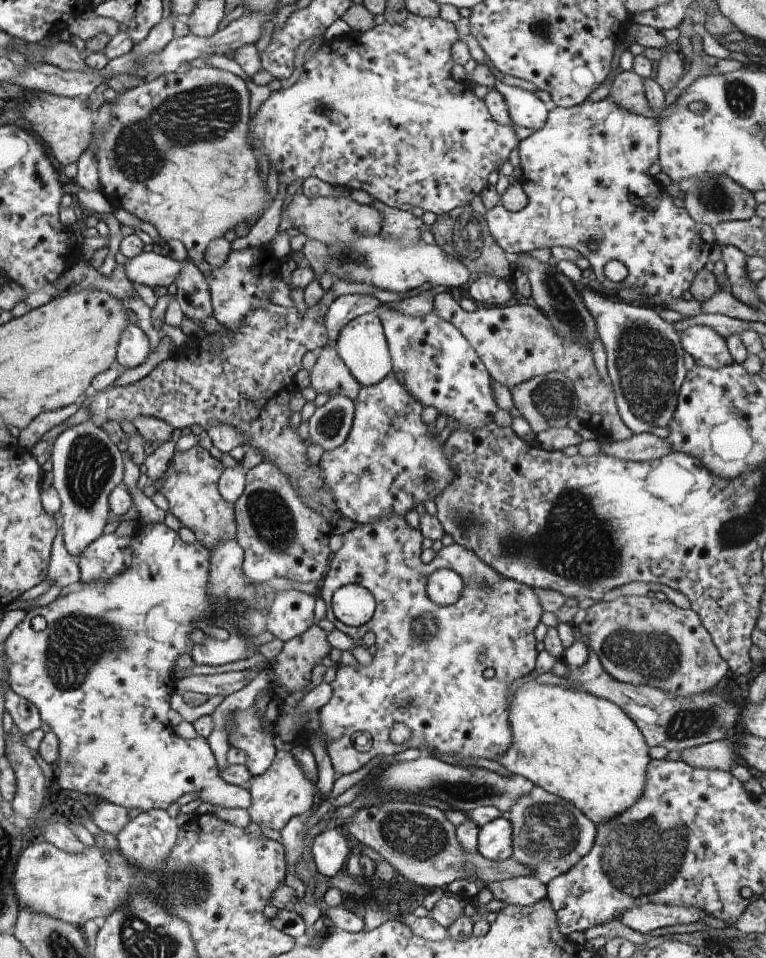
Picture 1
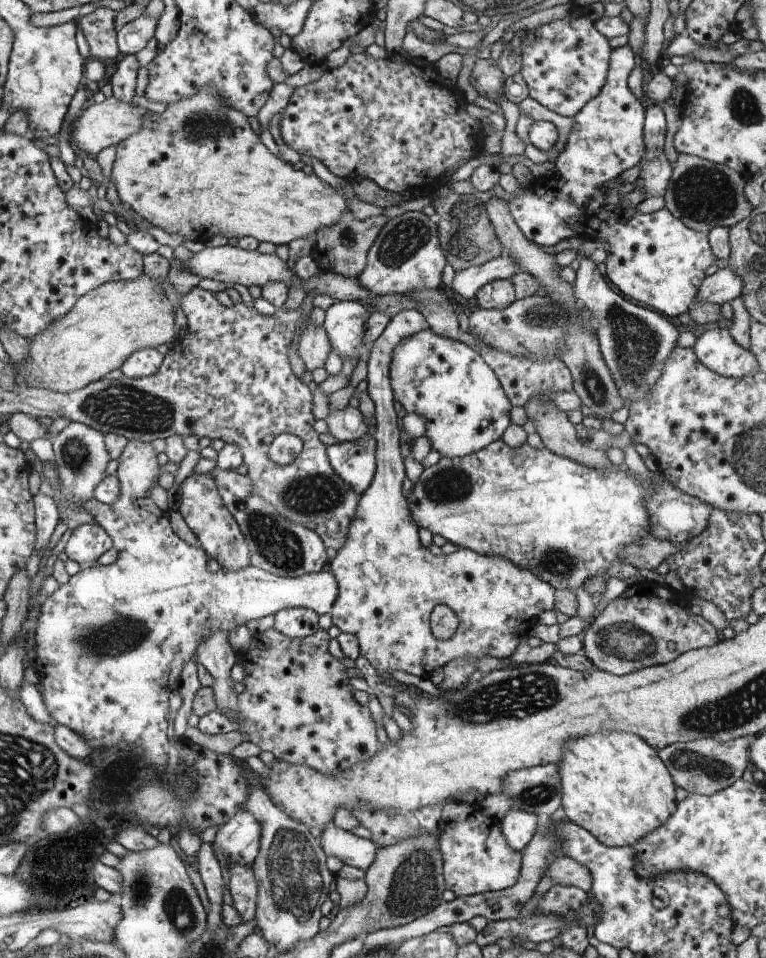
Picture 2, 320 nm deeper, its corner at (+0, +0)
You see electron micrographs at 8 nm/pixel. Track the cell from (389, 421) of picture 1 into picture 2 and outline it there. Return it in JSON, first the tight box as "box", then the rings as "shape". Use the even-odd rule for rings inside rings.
{"box":[327,435,377,493],"shape":[[[374,435],[327,445],[327,452],[335,472],[357,493],[368,490],[376,474],[377,439]]]}

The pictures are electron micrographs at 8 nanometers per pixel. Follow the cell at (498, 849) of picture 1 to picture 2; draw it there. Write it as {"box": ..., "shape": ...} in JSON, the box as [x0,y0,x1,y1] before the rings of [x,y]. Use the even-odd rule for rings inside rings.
{"box":[500,809,542,851],"shape":[[[512,809],[500,821],[507,843],[514,850],[521,851],[532,840],[542,817],[525,810]]]}

